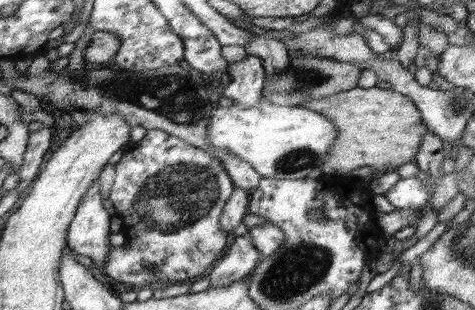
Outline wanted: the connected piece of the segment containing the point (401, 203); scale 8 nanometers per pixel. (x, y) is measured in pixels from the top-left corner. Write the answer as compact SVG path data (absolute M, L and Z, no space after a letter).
M409 177L400 179L384 196L393 207L399 209L423 209L428 205L430 193L422 179Z

